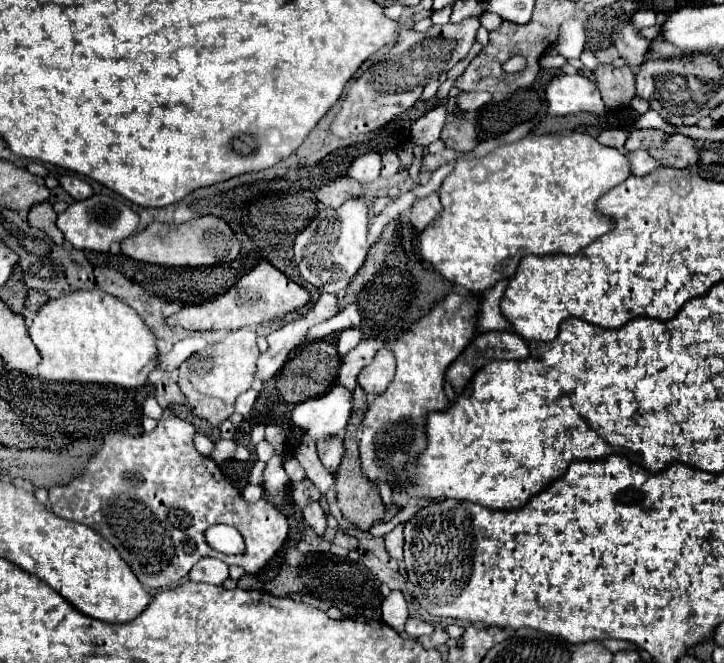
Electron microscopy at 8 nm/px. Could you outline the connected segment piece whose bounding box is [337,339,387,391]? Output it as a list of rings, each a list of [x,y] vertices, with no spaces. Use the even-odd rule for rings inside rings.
[[[363,339],[353,351],[349,351],[339,367],[339,377],[337,377],[337,385],[347,387],[349,391],[355,389],[357,385],[357,375],[361,373],[361,369],[371,363],[371,359],[375,357],[375,353],[385,347],[387,343],[383,339]]]

